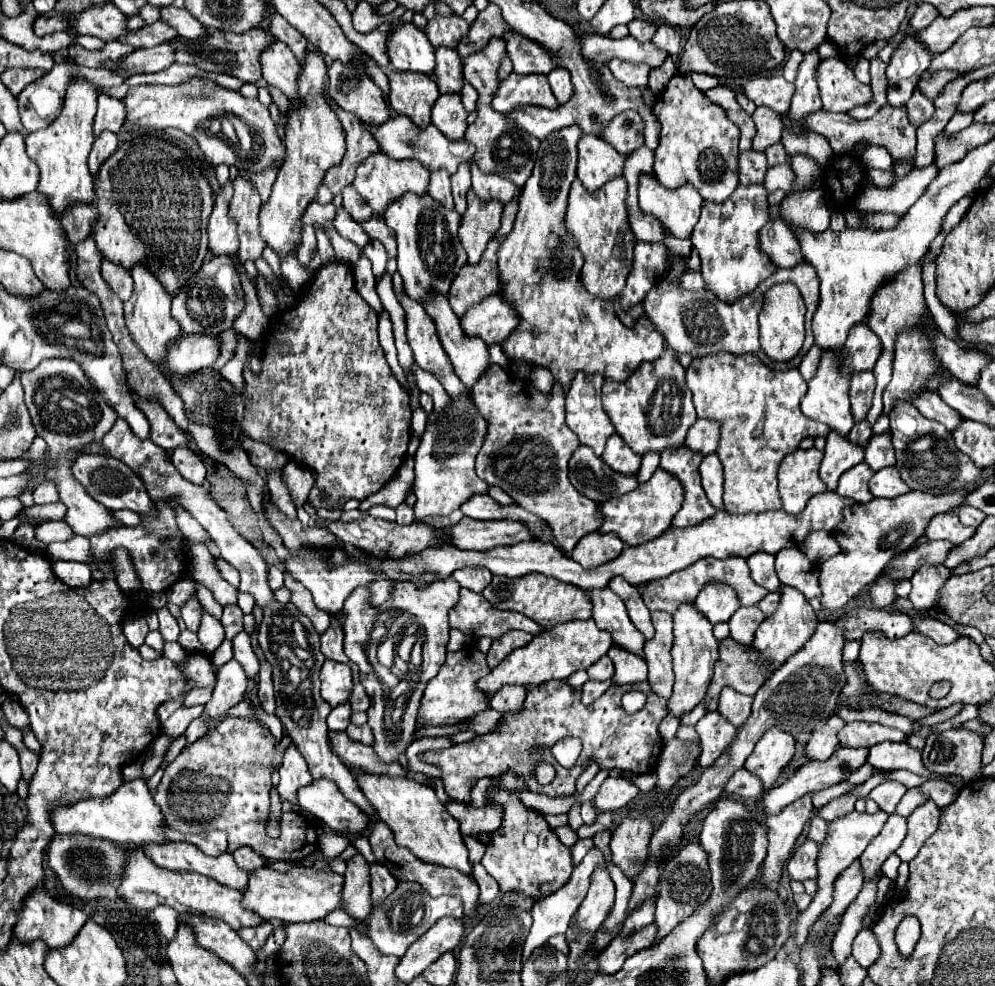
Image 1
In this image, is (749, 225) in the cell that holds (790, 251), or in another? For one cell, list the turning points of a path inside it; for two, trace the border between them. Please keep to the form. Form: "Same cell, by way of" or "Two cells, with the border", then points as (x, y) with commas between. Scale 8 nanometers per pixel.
Two cells, with the border (772, 219), (759, 231), (759, 241), (763, 251), (767, 252), (768, 258), (778, 268)

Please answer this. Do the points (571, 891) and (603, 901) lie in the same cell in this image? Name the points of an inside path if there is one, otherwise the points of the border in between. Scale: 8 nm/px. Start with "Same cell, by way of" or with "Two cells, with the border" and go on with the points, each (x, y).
Two cells, with the border (575, 916), (587, 896), (590, 887), (590, 876), (593, 874), (593, 871), (598, 866), (606, 866)

